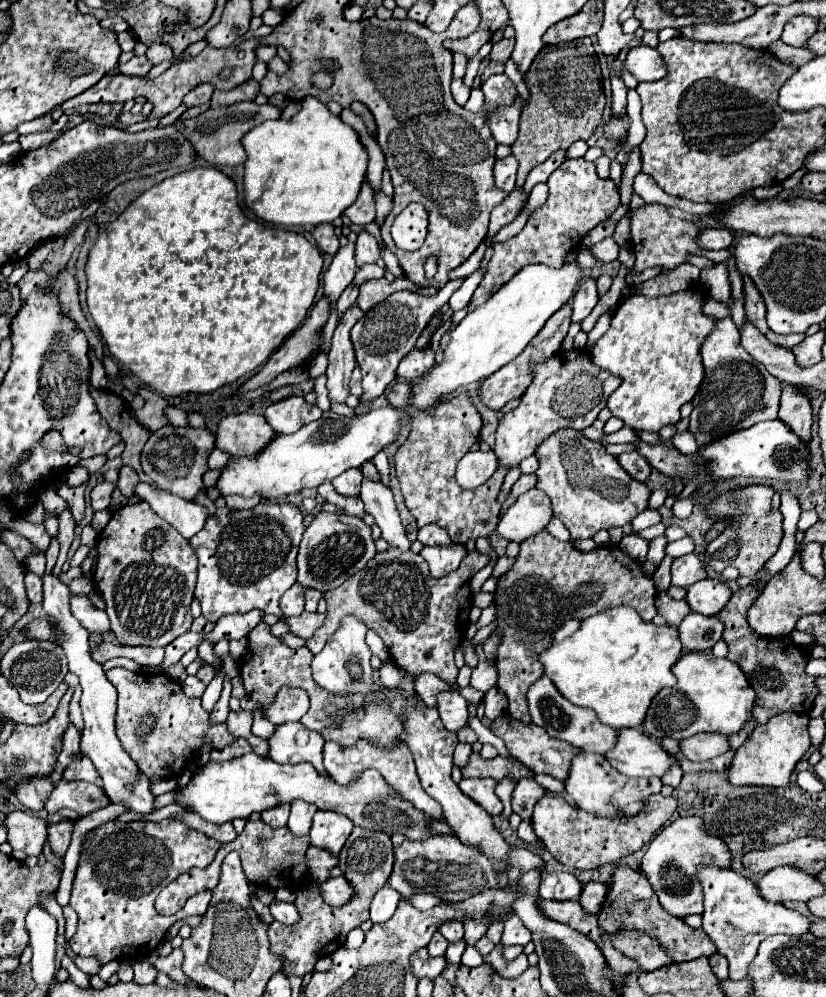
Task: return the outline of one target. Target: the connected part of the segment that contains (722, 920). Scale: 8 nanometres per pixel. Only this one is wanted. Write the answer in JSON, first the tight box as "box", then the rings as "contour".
{"box":[697,866,809,980],"contour":[[[699,866],[697,876],[703,888],[703,930],[717,946],[717,952],[729,960],[729,978],[743,980],[761,940],[771,934],[801,936],[809,930],[809,920],[783,904],[771,904],[759,896],[759,888],[751,878],[741,876],[733,868]]]}

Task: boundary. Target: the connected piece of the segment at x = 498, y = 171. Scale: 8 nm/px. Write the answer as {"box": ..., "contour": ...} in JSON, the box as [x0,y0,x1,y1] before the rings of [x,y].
{"box":[495,156,517,192],"contour":[[[507,156],[495,162],[495,184],[505,190],[511,192],[515,188],[515,172],[517,172],[517,160],[515,156]]]}

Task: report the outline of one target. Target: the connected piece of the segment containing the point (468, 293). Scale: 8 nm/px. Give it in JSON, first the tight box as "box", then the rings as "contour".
{"box":[449,248,491,310],"contour":[[[487,248],[487,252],[485,252],[485,258],[483,258],[481,268],[479,268],[477,272],[473,272],[469,278],[465,278],[465,280],[463,280],[463,284],[461,284],[461,288],[459,288],[457,292],[453,292],[453,296],[451,296],[451,300],[449,300],[451,310],[461,310],[461,308],[465,308],[465,306],[469,304],[469,300],[471,300],[471,296],[473,296],[475,288],[477,288],[477,286],[479,286],[479,282],[481,282],[483,266],[487,264],[487,260],[489,260],[489,258],[491,258],[491,248]]]}

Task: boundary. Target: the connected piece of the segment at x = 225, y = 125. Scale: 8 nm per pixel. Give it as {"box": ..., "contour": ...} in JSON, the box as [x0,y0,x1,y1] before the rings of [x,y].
{"box":[183,102,281,166],"contour":[[[239,102],[239,104],[233,104],[229,108],[217,108],[217,110],[207,110],[205,114],[193,118],[193,120],[183,120],[185,128],[185,136],[193,142],[195,146],[195,152],[197,156],[201,156],[203,160],[211,162],[211,164],[223,164],[223,166],[237,166],[237,164],[243,164],[247,160],[247,154],[245,154],[245,148],[241,144],[243,136],[263,124],[265,120],[275,120],[281,116],[281,110],[273,104],[255,104],[255,102]]]}

